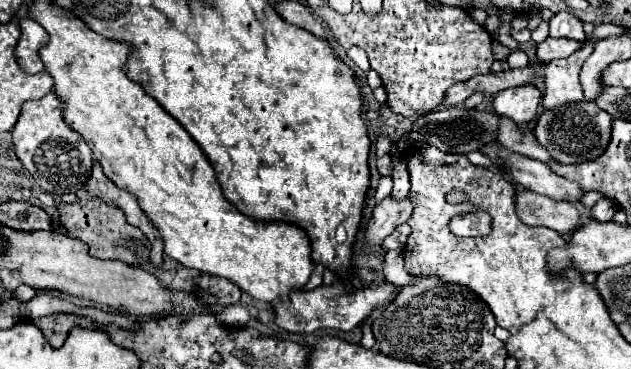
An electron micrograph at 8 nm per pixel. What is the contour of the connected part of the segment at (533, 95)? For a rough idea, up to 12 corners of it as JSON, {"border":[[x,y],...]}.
{"border":[[511,87],[493,97],[493,109],[515,123],[535,119],[541,91]]}

